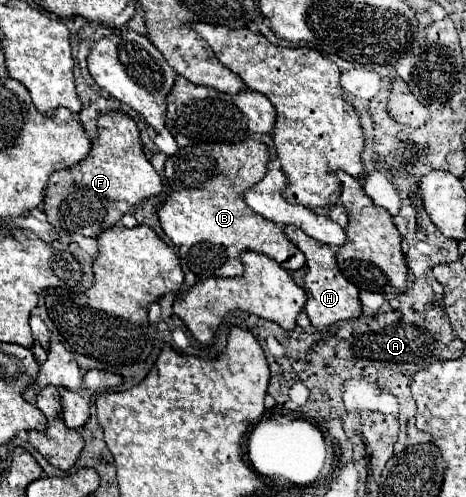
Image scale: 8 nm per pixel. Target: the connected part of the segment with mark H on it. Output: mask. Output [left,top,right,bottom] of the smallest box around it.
[283,226,361,330]

